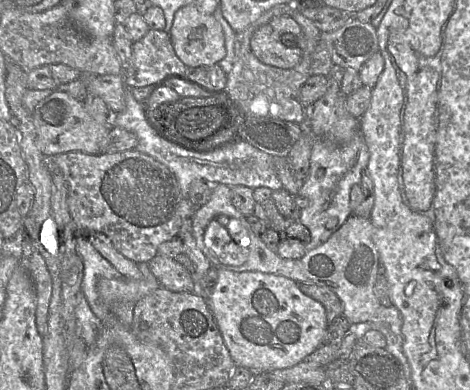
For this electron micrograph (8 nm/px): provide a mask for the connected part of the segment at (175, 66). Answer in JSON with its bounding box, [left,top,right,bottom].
[123,29,187,89]

